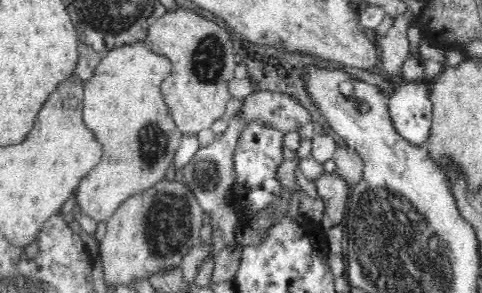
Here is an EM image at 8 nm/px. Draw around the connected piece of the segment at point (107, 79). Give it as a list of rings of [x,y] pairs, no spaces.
[[[137,40],[105,52],[92,77],[82,85],[84,123],[103,147],[100,161],[81,178],[75,191],[75,199],[84,215],[89,215],[97,222],[107,221],[130,194],[140,193],[166,177],[166,169],[174,159],[183,134],[176,127],[161,92],[162,82],[170,73],[171,62],[168,58],[148,48],[145,41]]]

